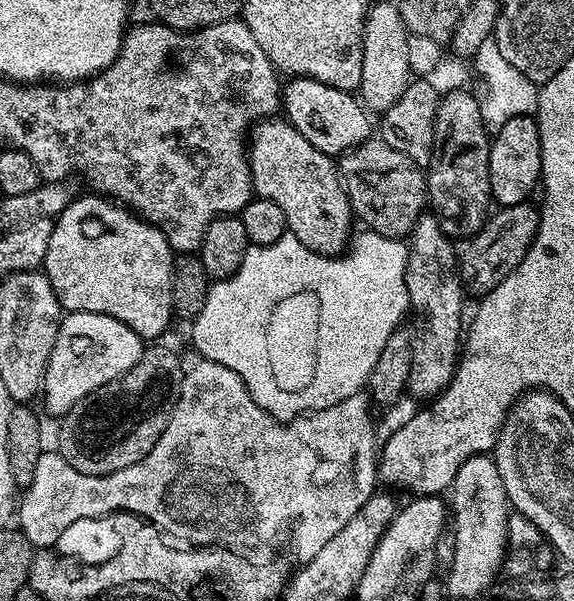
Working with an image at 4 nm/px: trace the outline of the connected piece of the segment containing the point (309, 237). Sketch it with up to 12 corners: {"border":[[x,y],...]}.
{"border":[[284,118],[247,147],[253,190],[288,234],[338,256],[353,206],[334,156]]}

